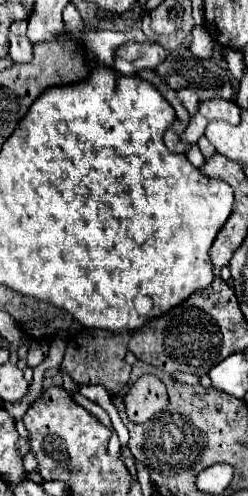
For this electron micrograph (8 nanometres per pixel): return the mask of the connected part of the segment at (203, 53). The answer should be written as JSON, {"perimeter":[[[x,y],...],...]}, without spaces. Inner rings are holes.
{"perimeter":[[[193,27],[191,51],[193,51],[193,55],[197,55],[201,59],[209,59],[213,55],[213,39],[201,27]]]}

